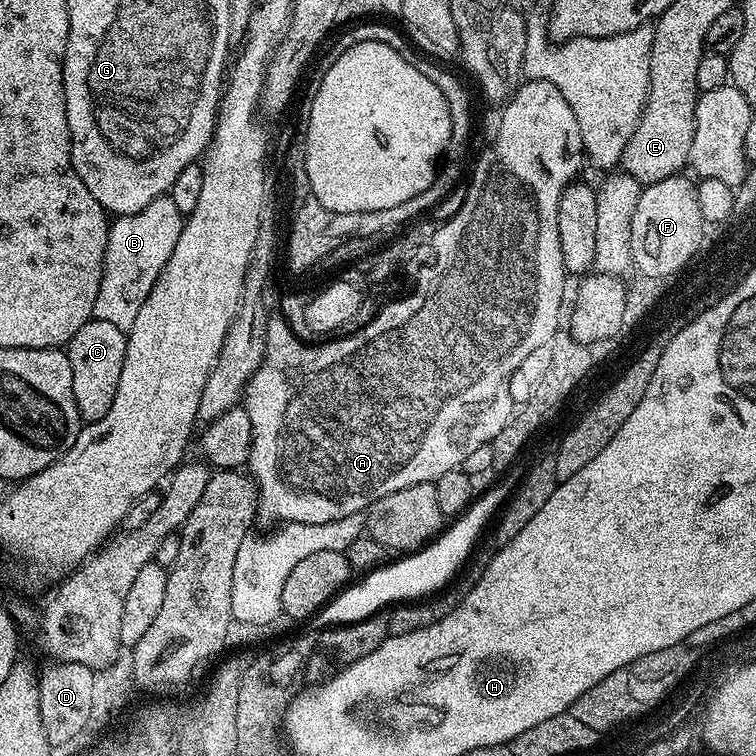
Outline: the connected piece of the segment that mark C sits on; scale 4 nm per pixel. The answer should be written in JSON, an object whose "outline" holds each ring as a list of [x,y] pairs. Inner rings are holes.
{"outline":[[[99,318],[89,320],[82,326],[82,330],[78,330],[78,334],[74,334],[74,338],[68,341],[66,351],[70,358],[70,370],[72,371],[72,393],[84,424],[98,423],[110,410],[114,402],[118,378],[122,374],[122,362],[126,358],[127,345],[128,338],[125,329],[117,321]]]}

